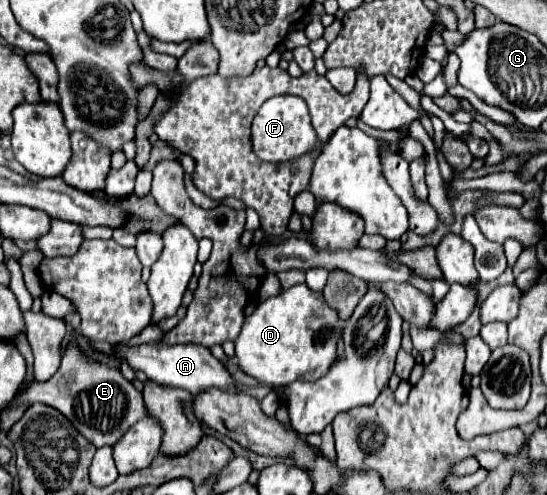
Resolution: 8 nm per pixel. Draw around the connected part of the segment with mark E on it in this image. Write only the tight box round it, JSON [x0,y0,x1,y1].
[20,343,146,449]

